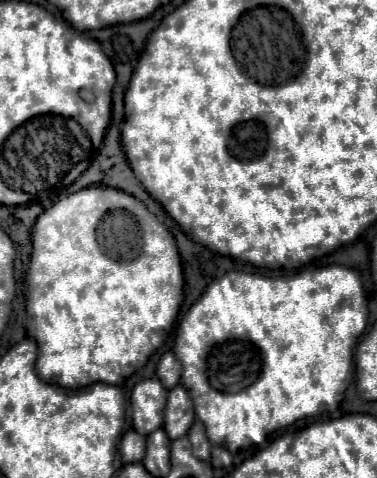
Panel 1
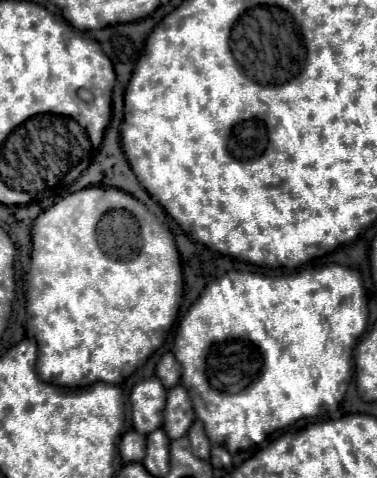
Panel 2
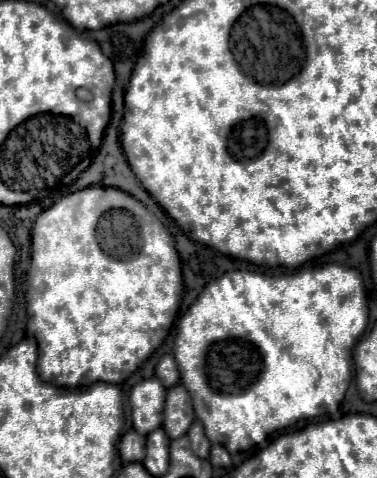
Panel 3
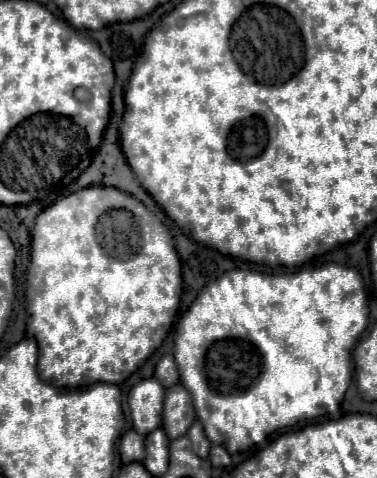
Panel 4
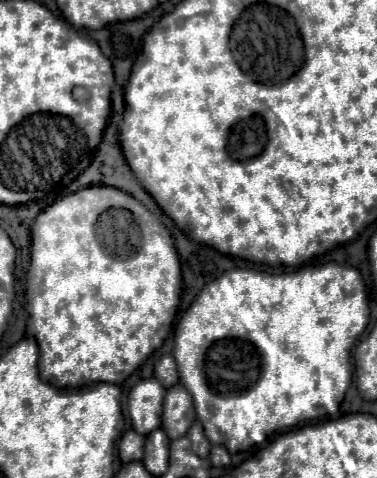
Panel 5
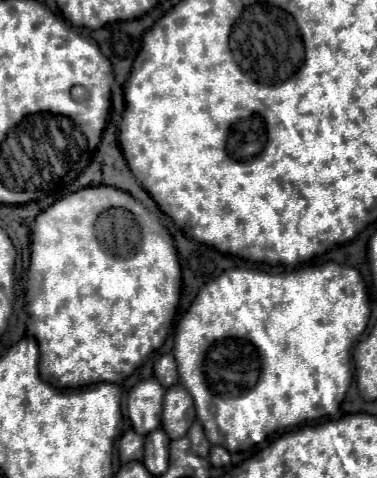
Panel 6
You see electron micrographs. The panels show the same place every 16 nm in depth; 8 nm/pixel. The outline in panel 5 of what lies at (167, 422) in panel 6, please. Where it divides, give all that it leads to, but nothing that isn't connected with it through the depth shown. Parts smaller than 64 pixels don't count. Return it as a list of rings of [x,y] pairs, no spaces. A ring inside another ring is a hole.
[[[174,384],[172,388],[168,388],[162,412],[162,428],[168,434],[168,438],[182,438],[188,432],[194,418],[196,412],[192,396],[188,396],[188,390],[182,384]]]

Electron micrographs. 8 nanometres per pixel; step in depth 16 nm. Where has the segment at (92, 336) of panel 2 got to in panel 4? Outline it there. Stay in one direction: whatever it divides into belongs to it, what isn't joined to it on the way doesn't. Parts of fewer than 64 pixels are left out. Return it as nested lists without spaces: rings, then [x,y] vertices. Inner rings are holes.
[[[88,186],[84,190],[64,196],[62,200],[58,200],[56,204],[52,204],[50,208],[38,214],[36,224],[32,228],[32,262],[28,268],[26,300],[28,300],[28,314],[30,314],[30,330],[38,342],[38,354],[40,354],[37,370],[44,382],[56,388],[78,388],[78,386],[88,386],[94,382],[122,384],[168,336],[170,326],[174,325],[173,322],[178,314],[183,292],[182,270],[172,234],[154,216],[148,216],[148,214],[152,212],[140,200],[110,186]]]

